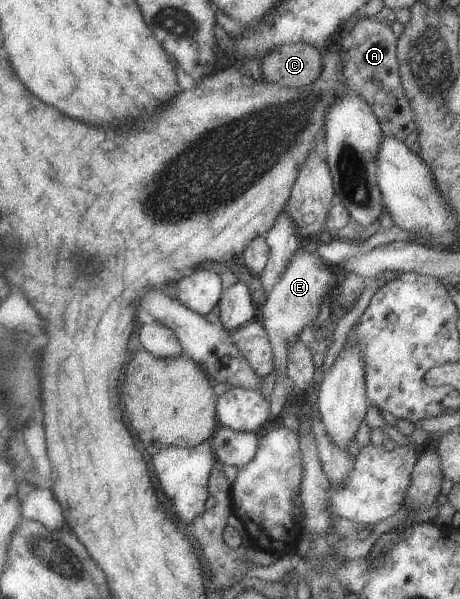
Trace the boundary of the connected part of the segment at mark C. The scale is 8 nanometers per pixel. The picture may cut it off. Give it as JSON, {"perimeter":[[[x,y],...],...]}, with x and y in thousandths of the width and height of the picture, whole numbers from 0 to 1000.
{"perimeter":[[[667,72],[600,77],[565,98],[572,130],[583,139],[643,149],[696,129],[700,104],[696,82]]]}

